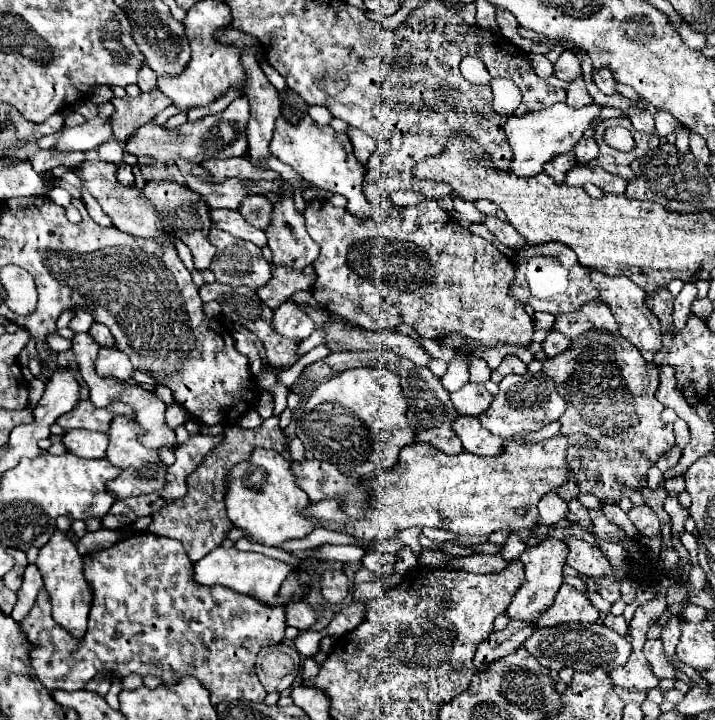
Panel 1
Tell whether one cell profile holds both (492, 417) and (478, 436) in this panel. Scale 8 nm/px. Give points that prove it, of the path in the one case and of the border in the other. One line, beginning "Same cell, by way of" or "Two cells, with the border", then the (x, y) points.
Two cells, with the border (479, 417), (481, 424), (487, 430), (490, 430), (494, 435), (500, 436), (507, 442)

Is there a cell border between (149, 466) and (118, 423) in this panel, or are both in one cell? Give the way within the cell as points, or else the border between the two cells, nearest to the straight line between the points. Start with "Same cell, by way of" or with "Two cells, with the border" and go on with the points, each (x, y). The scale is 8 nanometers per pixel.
Same cell, by way of (127, 446)

